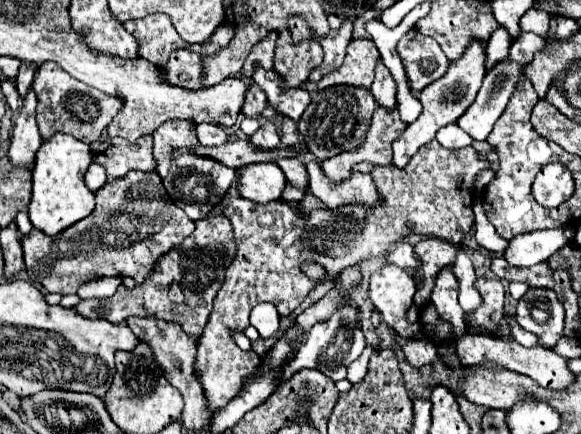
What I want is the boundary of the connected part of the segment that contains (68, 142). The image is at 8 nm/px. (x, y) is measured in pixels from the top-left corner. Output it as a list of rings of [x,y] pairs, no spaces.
[[[57,132],[53,138],[41,144],[33,164],[33,196],[29,202],[29,220],[37,230],[47,236],[55,236],[91,214],[95,206],[95,194],[89,192],[83,182],[91,158],[89,146],[67,134]]]

